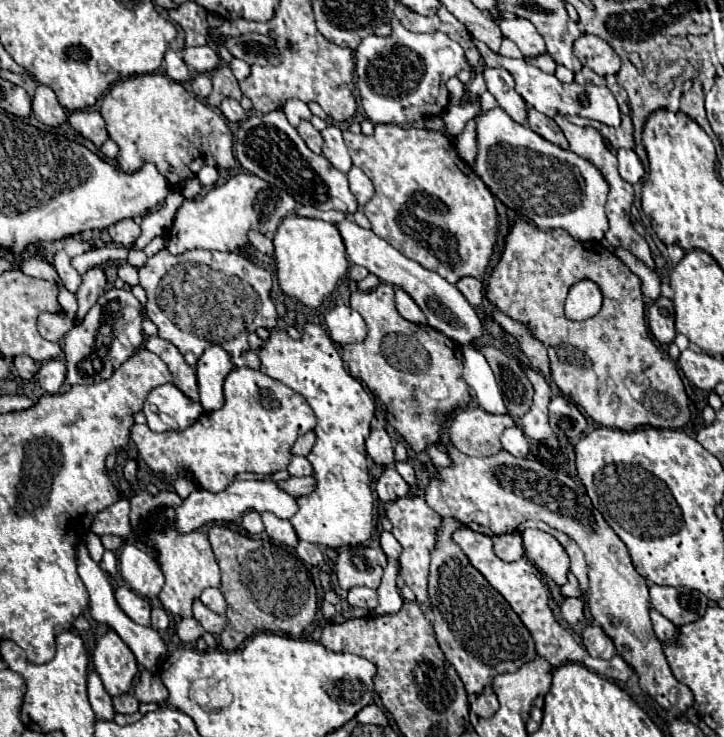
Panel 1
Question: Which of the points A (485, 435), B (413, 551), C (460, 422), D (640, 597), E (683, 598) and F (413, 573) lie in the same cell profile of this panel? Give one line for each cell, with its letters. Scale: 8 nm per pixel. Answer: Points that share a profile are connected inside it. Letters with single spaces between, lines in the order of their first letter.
A C
B F
D
E

